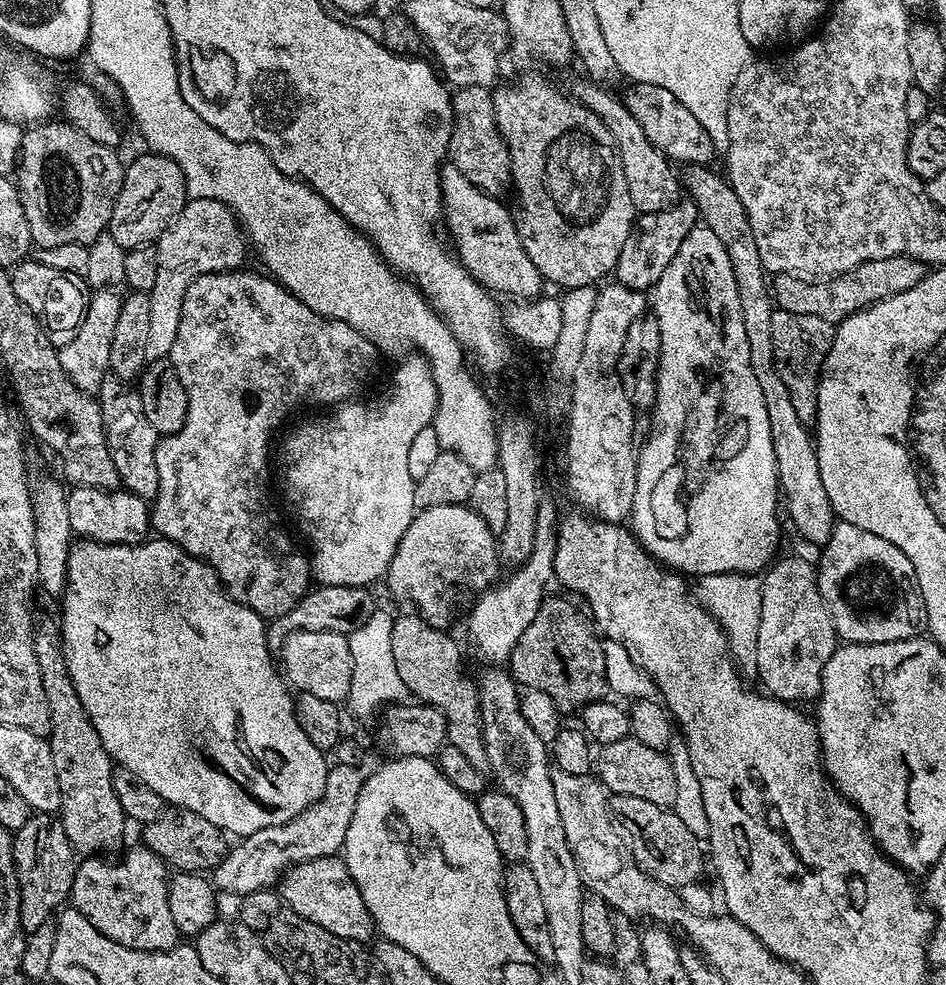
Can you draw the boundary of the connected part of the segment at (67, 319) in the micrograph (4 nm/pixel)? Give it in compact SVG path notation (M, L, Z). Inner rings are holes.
M25 258L15 265L10 272L14 294L24 309L39 322L53 345L69 344L77 328L84 321L86 307L85 289L75 284L73 277L66 272L59 272L40 263L36 258Z

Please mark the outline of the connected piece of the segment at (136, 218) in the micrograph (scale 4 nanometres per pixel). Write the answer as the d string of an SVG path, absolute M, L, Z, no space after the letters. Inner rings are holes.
M147 155L138 157L132 165L129 163L125 167L124 185L118 194L118 202L114 202L114 210L110 214L110 222L106 229L107 235L112 236L114 242L118 242L118 246L122 246L126 250L142 248L159 240L160 235L168 229L169 224L180 215L180 210L186 203L186 189L179 168L167 156Z

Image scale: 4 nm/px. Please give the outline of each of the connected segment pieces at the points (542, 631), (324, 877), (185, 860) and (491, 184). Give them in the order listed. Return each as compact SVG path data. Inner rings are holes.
M549 595L540 603L538 614L534 614L534 622L522 630L522 638L518 638L510 657L511 679L517 685L525 684L525 689L550 694L564 714L575 708L576 711L583 710L587 704L601 703L607 697L604 695L610 692L604 644L593 621L581 612L570 601Z
M339 855L320 856L317 860L297 864L283 877L283 882L284 885L278 888L280 895L302 918L349 942L373 939L374 925L370 910L366 910L366 902Z
M185 808L161 812L156 819L143 825L142 832L143 847L158 854L165 865L176 872L211 873L220 867L230 851L230 844L224 841L227 840L225 833L218 826L214 826L214 822L206 822L202 814L194 814Z
M460 86L451 93L452 130L446 140L446 156L451 167L456 168L474 186L483 192L500 194L510 178L508 148L496 128L494 102L488 88Z

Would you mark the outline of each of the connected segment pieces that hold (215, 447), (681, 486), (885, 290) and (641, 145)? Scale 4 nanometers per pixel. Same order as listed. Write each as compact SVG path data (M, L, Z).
M229 270L227 272L211 272L200 276L186 290L178 334L174 338L174 346L170 353L175 379L182 389L186 401L186 418L179 432L165 435L156 445L156 469L158 470L158 488L156 498L150 504L150 528L157 537L176 544L188 556L209 564L216 571L220 585L228 597L236 600L242 606L254 610L259 616L275 618L285 616L289 610L309 591L310 560L300 553L298 545L292 541L292 536L280 525L280 516L272 505L272 492L268 489L268 447L272 444L272 435L276 427L291 414L295 408L308 408L311 404L332 404L340 406L351 401L352 396L364 384L364 379L372 372L372 359L378 353L377 345L364 337L358 330L351 328L346 322L320 316L310 306L306 306L292 292L289 292L279 280L271 275L259 276L256 272L245 270Z
M703 226L690 230L690 234L678 246L674 260L666 266L666 272L656 283L654 295L656 297L653 300L651 297L650 308L651 311L652 308L656 311L656 328L660 331L660 365L656 368L656 405L652 408L652 437L641 448L639 445L638 455L634 460L630 531L653 560L688 578L727 572L759 573L773 563L777 555L776 547L780 544L780 520L776 517L778 481L774 442L770 430L770 418L766 414L766 402L762 398L762 386L758 386L758 378L750 366L750 342L746 338L746 326L742 322L742 302L738 298L738 282L734 278L728 251L718 238L718 234L714 234L714 230Z
M895 256L862 262L854 270L827 278L805 278L800 274L782 272L771 281L770 292L779 311L826 318L826 322L835 326L855 312L863 312L880 300L918 286L918 282L922 282L925 275L925 261L915 256Z
M583 82L576 88L576 96L581 105L598 114L602 122L610 130L616 143L618 154L622 158L622 174L626 174L626 190L630 190L630 202L637 213L657 212L666 210L671 204L677 203L682 196L682 180L668 163L669 157L659 152L646 138L646 130L630 114L623 99L610 93L607 87L591 82Z

